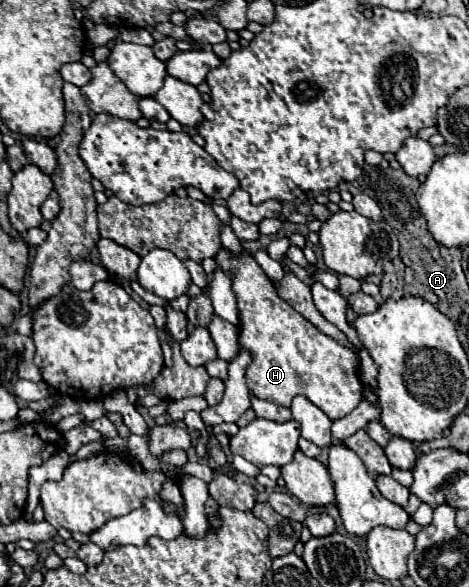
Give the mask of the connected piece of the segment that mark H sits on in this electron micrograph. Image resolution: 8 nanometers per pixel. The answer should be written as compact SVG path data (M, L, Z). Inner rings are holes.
M221 249L215 261L233 279L239 307L239 347L251 353L251 363L245 371L251 393L285 407L289 407L293 397L301 393L333 421L349 415L363 399L357 353L335 343L331 337L321 335L285 299L281 299L275 283L263 273L251 255L235 257ZM297 375L301 375L301 381L297 381Z

